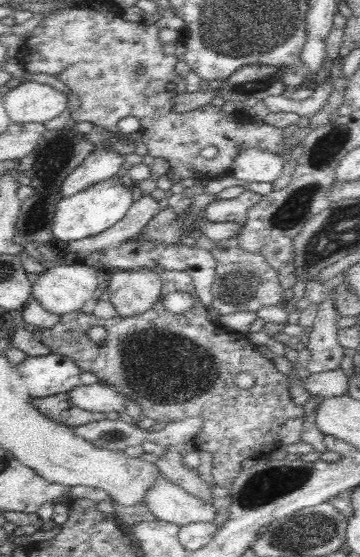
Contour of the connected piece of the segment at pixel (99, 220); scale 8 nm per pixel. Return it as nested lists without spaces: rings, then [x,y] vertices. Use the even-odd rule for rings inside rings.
[[[118,177],[98,182],[96,185],[86,188],[71,198],[60,200],[59,204],[57,204],[53,223],[54,237],[60,239],[60,241],[78,241],[85,237],[94,237],[107,229],[113,228],[114,224],[117,224],[128,213],[130,206],[133,204],[132,194],[128,192],[128,189],[122,182],[116,182],[115,178]]]

